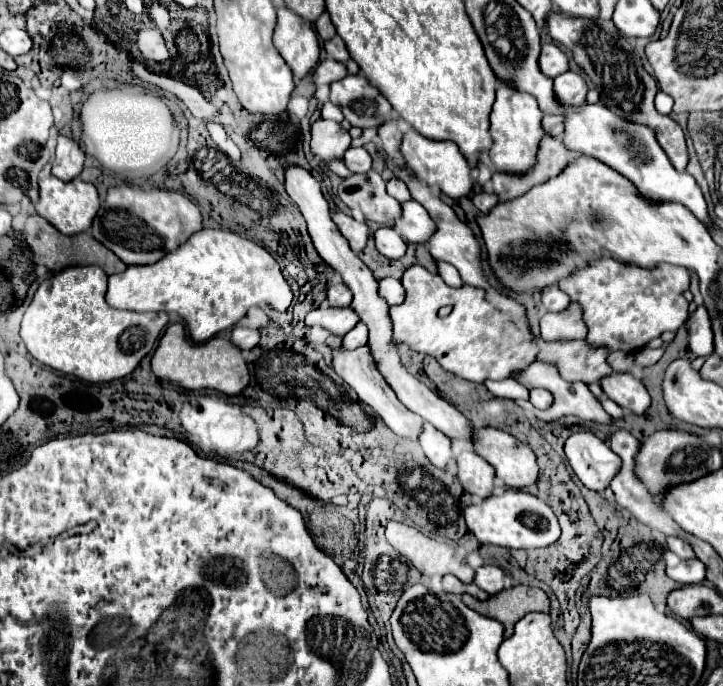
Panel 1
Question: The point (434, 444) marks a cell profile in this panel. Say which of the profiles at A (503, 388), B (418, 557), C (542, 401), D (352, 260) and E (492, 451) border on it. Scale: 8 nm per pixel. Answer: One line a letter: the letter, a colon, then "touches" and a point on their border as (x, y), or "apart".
A: apart
B: apart
C: apart
D: touches (439, 430)
E: apart

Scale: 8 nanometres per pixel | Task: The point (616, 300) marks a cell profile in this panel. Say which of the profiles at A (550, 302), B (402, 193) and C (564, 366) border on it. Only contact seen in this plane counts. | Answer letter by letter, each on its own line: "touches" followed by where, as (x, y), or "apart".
A: touches (564, 292)
B: apart
C: touches (597, 345)

